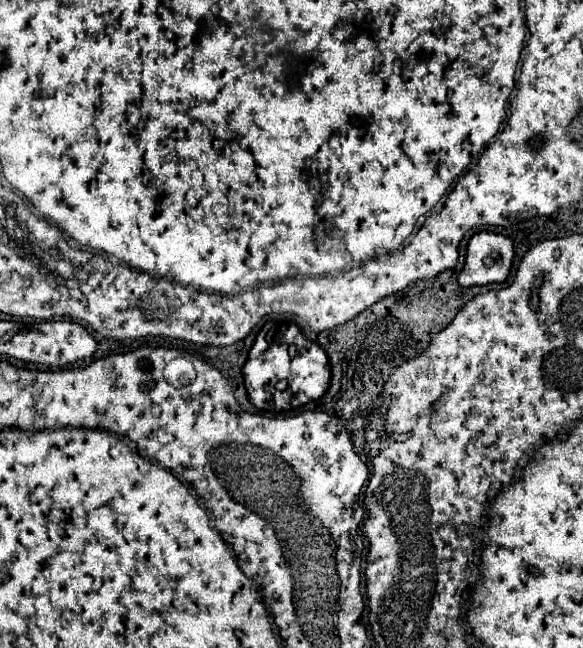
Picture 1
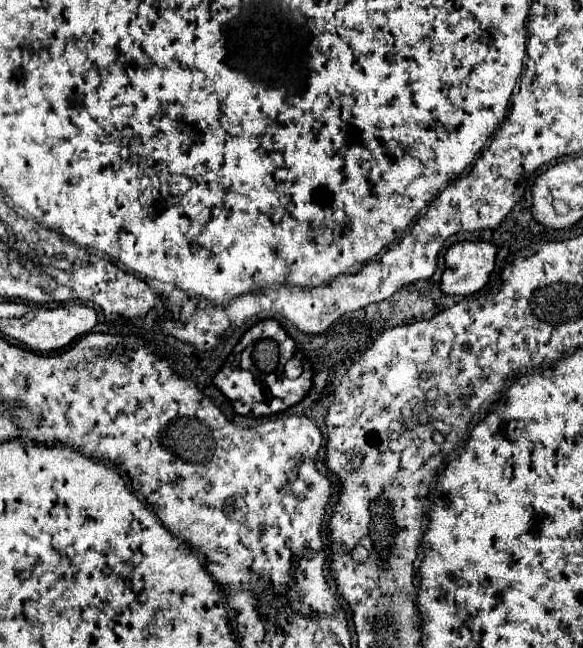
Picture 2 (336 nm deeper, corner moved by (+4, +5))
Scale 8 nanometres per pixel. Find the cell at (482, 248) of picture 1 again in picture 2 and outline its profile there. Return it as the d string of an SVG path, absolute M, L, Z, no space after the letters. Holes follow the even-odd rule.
M460 241L452 245L444 259L446 259L446 271L442 275L442 291L452 295L472 295L478 293L490 279L490 273L494 269L498 247L486 241Z

